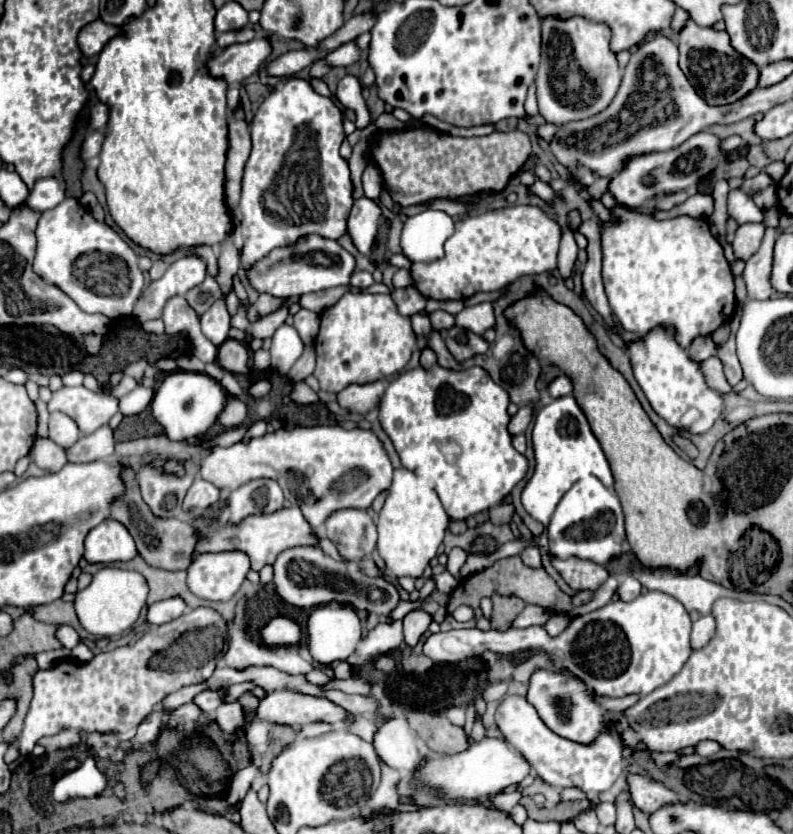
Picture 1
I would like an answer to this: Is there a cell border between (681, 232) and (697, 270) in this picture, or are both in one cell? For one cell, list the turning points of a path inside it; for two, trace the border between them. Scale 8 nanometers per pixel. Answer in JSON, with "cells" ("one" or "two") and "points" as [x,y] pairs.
{"cells":"one","points":[[691,251]]}

